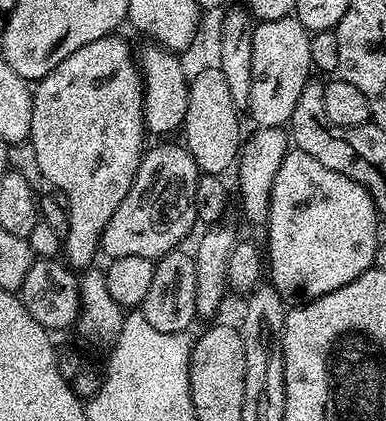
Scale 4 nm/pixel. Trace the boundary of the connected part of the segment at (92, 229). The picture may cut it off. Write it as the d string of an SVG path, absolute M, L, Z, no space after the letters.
M119 37L98 39L77 49L77 53L65 57L57 69L38 80L33 91L29 142L37 153L44 180L50 185L52 183L55 191L63 191L69 197L65 259L75 269L86 269L96 262L95 251L97 255L100 250L99 237L109 217L117 213L117 205L121 205L125 193L129 193L145 150L141 72L126 41L115 38Z

